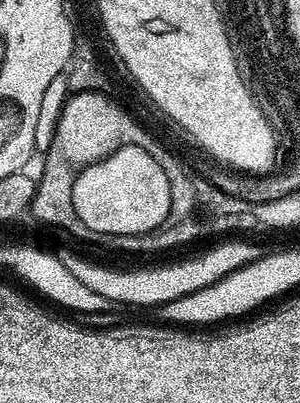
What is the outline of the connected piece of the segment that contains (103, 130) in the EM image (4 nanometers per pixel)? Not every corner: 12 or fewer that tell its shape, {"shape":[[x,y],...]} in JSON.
{"shape":[[72,93],[42,155],[29,214],[88,237],[73,208],[87,166],[139,146],[106,93]]}

